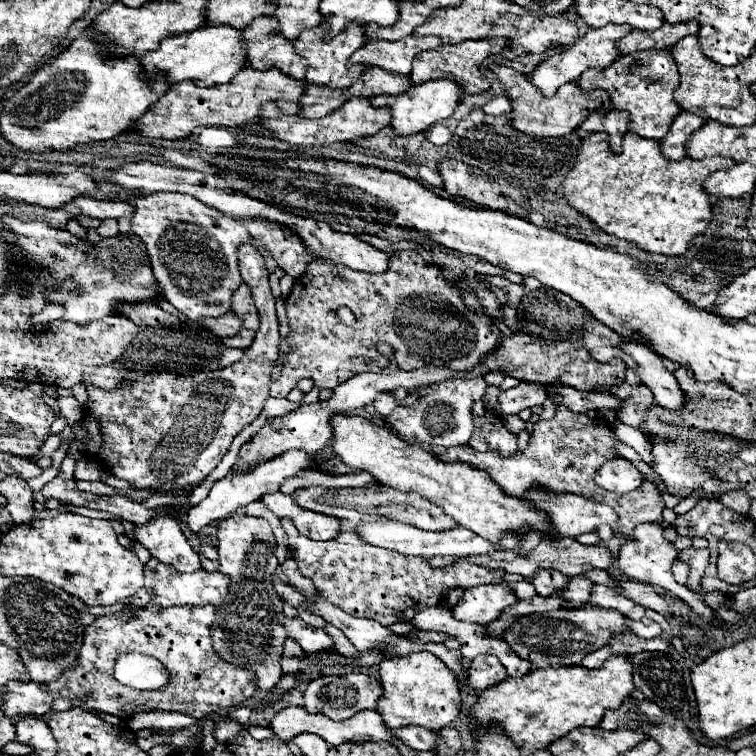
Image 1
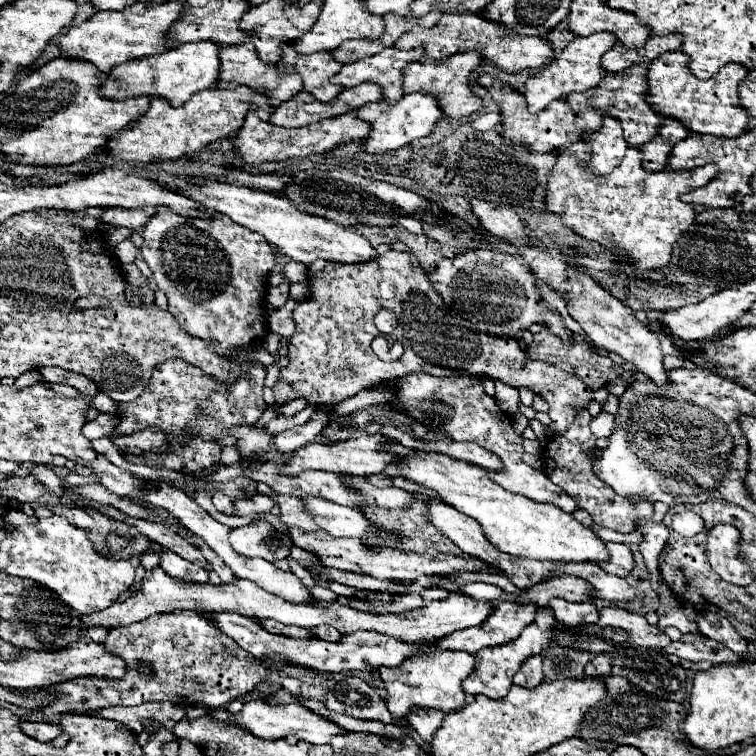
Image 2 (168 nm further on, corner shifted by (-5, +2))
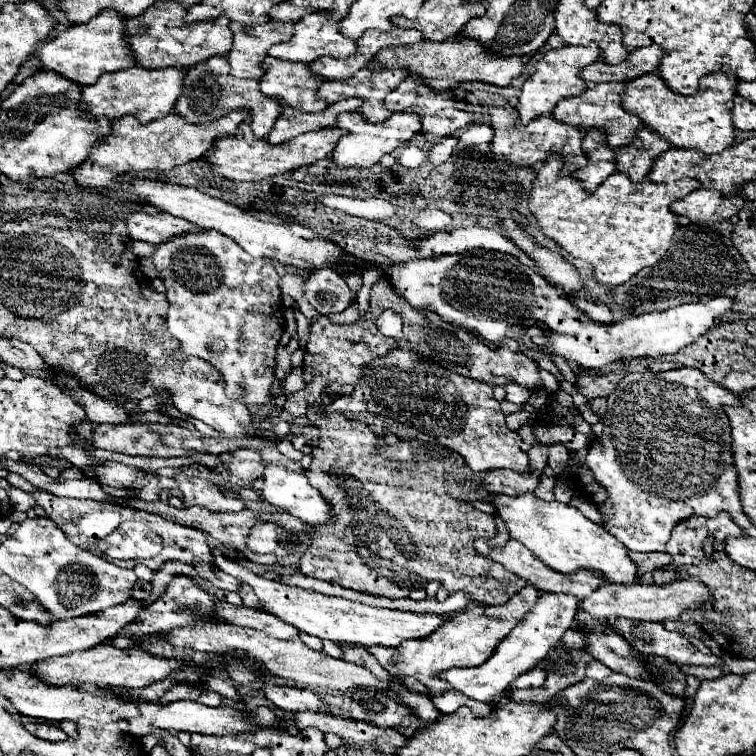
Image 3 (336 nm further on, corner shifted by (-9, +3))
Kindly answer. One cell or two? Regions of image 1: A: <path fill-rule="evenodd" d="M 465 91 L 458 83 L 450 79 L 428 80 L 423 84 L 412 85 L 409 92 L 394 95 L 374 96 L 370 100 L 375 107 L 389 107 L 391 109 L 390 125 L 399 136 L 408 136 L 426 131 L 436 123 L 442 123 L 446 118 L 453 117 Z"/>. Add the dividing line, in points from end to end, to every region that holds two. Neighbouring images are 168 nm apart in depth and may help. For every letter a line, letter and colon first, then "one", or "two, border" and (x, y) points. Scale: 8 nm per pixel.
A: one

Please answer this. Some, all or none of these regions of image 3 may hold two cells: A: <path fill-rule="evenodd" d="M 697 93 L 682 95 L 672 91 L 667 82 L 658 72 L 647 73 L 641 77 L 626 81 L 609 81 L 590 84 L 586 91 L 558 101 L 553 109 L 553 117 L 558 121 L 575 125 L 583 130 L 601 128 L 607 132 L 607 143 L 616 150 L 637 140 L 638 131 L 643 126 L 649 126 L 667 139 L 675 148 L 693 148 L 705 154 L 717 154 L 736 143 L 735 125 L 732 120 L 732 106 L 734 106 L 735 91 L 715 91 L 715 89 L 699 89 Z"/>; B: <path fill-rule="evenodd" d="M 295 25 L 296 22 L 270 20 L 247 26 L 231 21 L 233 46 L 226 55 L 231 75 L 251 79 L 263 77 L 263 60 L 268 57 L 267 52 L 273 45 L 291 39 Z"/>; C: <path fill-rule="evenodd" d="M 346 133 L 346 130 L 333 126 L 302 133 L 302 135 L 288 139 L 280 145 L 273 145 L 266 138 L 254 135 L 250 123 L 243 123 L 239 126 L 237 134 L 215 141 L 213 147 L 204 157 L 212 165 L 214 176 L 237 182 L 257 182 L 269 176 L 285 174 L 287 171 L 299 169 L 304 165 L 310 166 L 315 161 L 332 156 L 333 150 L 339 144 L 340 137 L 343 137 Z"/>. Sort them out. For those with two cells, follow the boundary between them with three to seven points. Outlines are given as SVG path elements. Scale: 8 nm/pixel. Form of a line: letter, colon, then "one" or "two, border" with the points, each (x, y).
A: two, border (627, 82), (625, 91), (621, 95), (621, 104), (631, 113), (634, 113), (644, 125)
B: one
C: one

